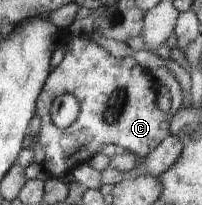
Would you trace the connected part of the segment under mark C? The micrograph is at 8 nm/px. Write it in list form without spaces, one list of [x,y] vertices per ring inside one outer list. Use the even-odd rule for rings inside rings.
[[[87,34],[72,36],[70,42],[64,46],[64,50],[62,62],[50,71],[48,80],[40,92],[35,112],[41,118],[41,127],[35,140],[44,146],[46,152],[42,165],[50,177],[61,179],[82,162],[86,162],[100,152],[102,144],[116,144],[119,150],[130,151],[138,157],[145,157],[170,134],[170,119],[166,118],[167,114],[160,110],[156,103],[158,85],[151,76],[151,72],[140,66],[132,56],[116,58]],[[60,94],[74,94],[76,100],[80,102],[80,114],[76,122],[65,129],[58,128],[51,119],[52,100]]]

